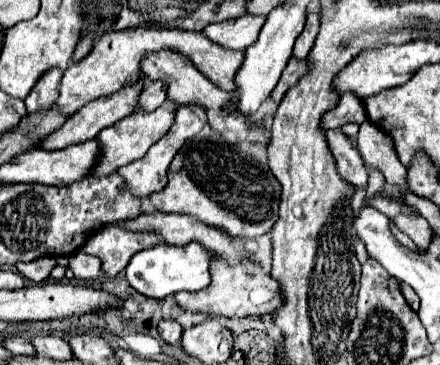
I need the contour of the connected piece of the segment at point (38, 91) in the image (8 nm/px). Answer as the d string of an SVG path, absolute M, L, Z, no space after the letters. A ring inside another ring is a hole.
M50 68L40 76L40 80L34 84L34 88L30 90L30 94L24 100L28 112L34 112L38 108L50 108L50 104L58 100L60 78L62 78L60 68Z

